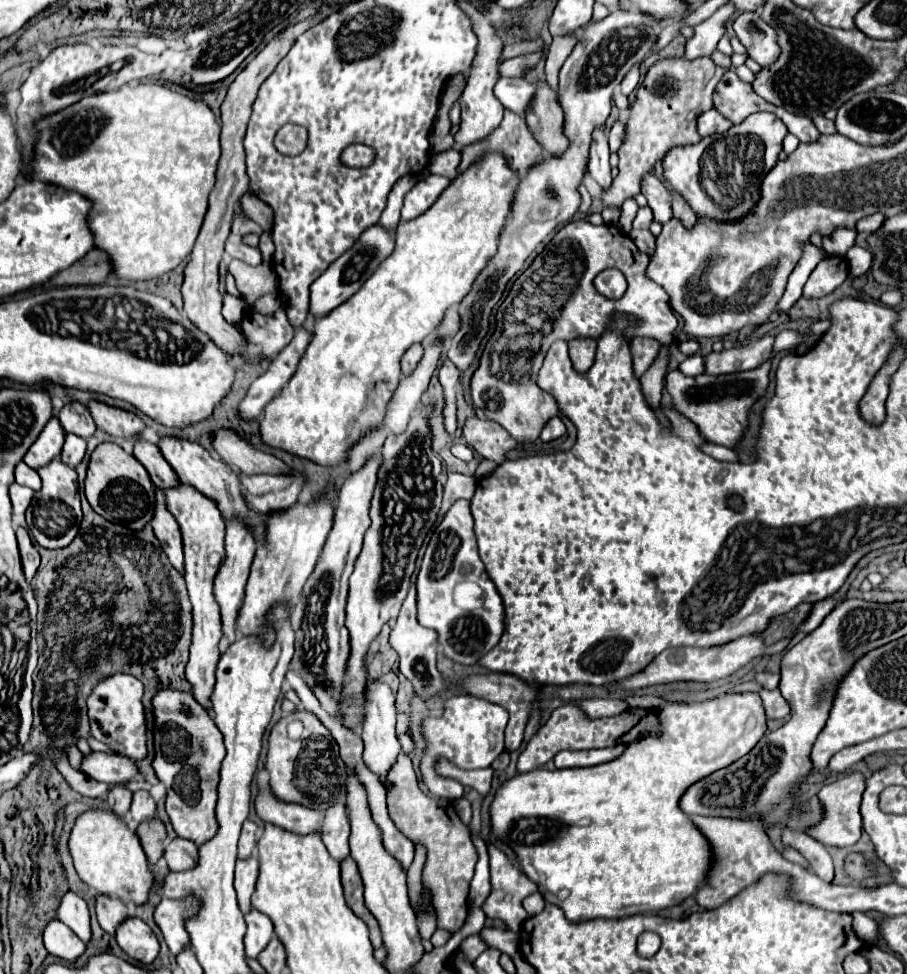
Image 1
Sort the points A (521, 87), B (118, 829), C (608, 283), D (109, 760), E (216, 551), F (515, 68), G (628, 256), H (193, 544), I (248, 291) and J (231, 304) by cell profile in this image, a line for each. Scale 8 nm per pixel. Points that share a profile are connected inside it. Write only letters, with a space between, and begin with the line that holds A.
A
B
C
D
E H
F
G
I
J

